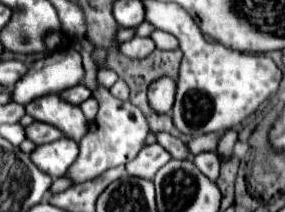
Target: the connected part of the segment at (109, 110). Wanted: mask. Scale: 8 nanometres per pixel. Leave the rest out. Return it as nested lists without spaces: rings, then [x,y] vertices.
[[[97,81],[97,87],[93,89],[93,97],[99,103],[99,113],[97,113],[95,121],[89,125],[87,135],[79,141],[81,153],[67,173],[67,177],[73,179],[73,183],[89,181],[89,179],[105,173],[111,167],[127,165],[129,161],[133,161],[139,155],[139,151],[145,147],[145,139],[151,133],[149,121],[141,113],[141,109],[137,109],[131,101],[121,101],[121,99],[113,97],[109,93],[109,89],[103,87],[99,81]]]

